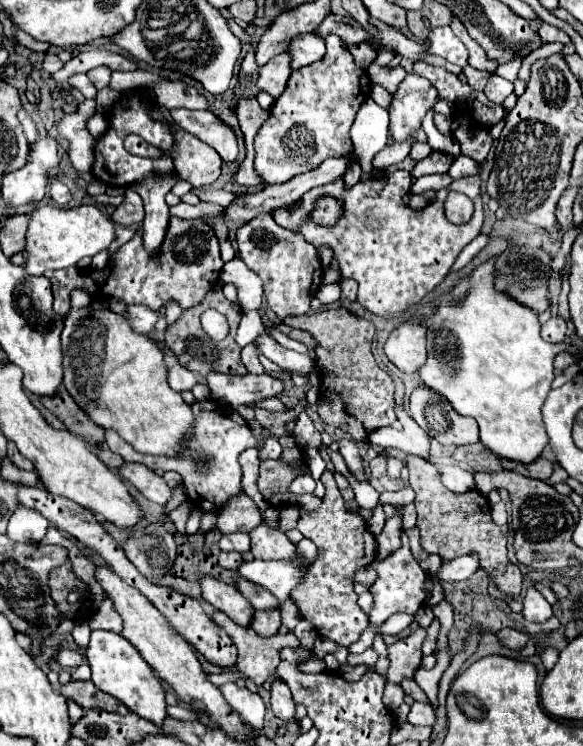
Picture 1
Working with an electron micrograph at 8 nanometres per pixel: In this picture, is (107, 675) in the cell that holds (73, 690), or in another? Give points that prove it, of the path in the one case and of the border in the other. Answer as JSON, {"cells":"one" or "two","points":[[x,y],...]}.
{"cells":"two","points":[[91,681],[98,687],[98,690],[118,698],[123,705],[127,706],[127,709],[131,710],[131,713]]}

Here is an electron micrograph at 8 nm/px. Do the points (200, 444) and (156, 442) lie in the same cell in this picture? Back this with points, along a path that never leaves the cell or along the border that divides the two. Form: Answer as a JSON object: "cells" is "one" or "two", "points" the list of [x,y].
{"cells":"two","points":[[118,433],[120,438],[131,444],[134,450],[139,453],[171,459],[186,458],[186,443],[193,436],[195,428],[195,416],[191,405]]}

